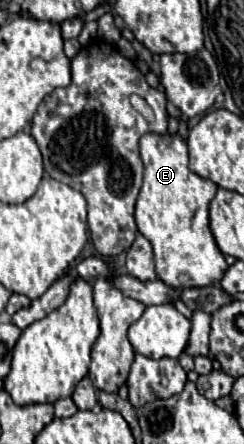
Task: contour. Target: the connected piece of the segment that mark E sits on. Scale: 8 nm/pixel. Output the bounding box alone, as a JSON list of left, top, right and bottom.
[136,133,228,289]

